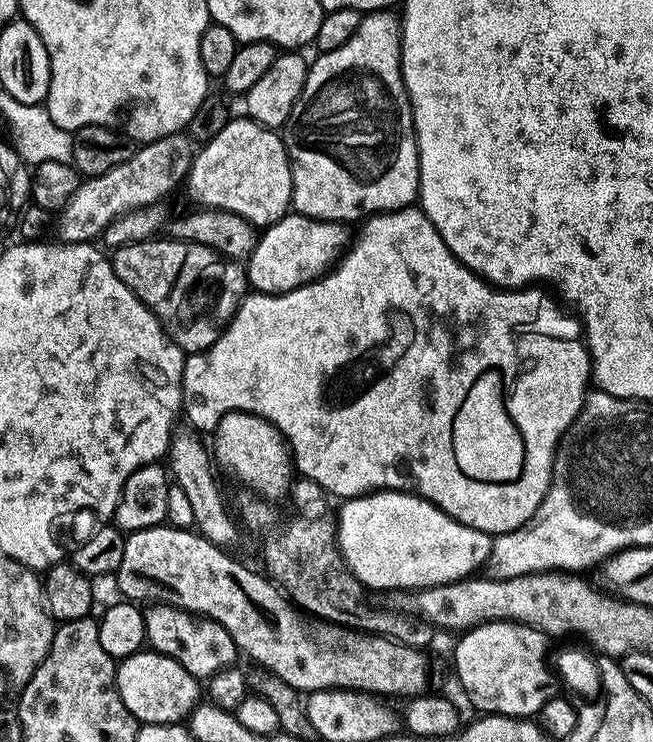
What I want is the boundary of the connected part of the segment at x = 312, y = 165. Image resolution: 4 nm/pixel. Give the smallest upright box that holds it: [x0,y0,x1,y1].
[282,11,420,221]

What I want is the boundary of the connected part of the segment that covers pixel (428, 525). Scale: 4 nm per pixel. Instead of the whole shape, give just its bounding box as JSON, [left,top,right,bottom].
[338,490,493,590]

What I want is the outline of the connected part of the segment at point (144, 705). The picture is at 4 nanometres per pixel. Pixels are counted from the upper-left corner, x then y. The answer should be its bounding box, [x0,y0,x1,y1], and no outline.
[116,650,202,724]

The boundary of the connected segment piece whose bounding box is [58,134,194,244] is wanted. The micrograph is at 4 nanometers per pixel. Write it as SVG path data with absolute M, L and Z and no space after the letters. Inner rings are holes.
M164 134L158 140L149 140L131 153L127 160L114 166L106 174L85 179L70 202L58 213L59 239L69 244L92 242L103 233L112 221L132 212L163 201L167 192L181 187L192 169L194 140L188 134Z

